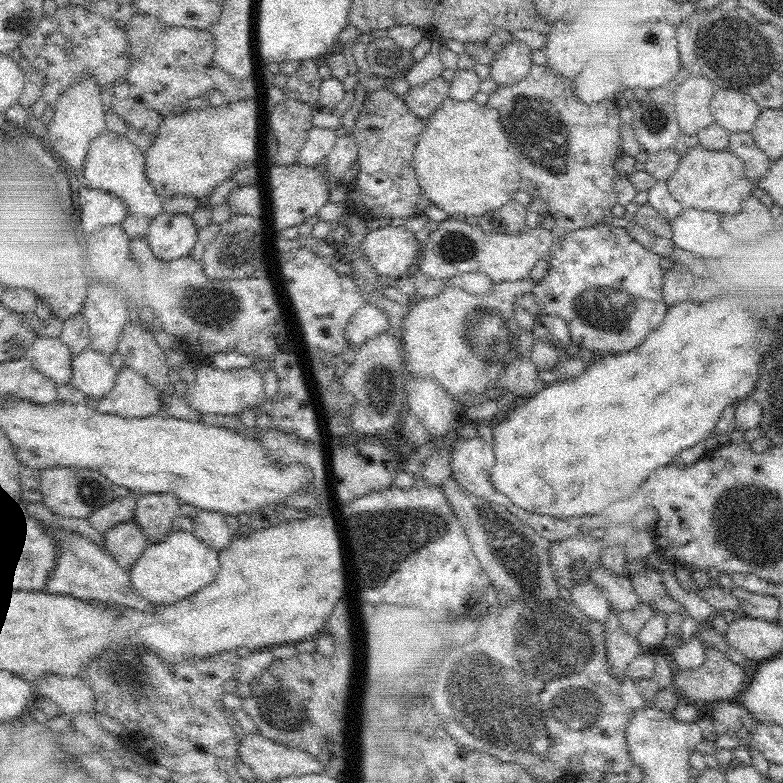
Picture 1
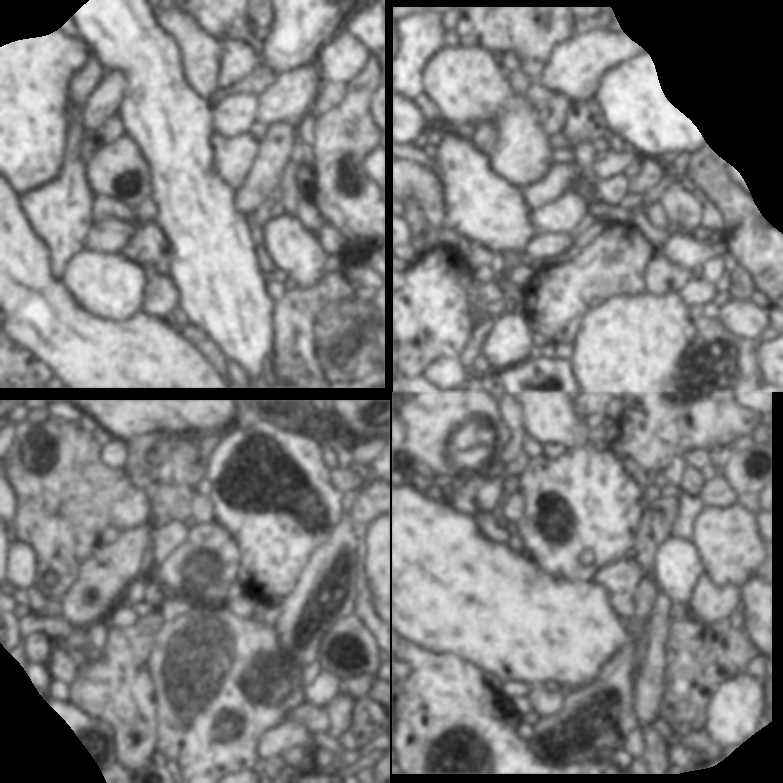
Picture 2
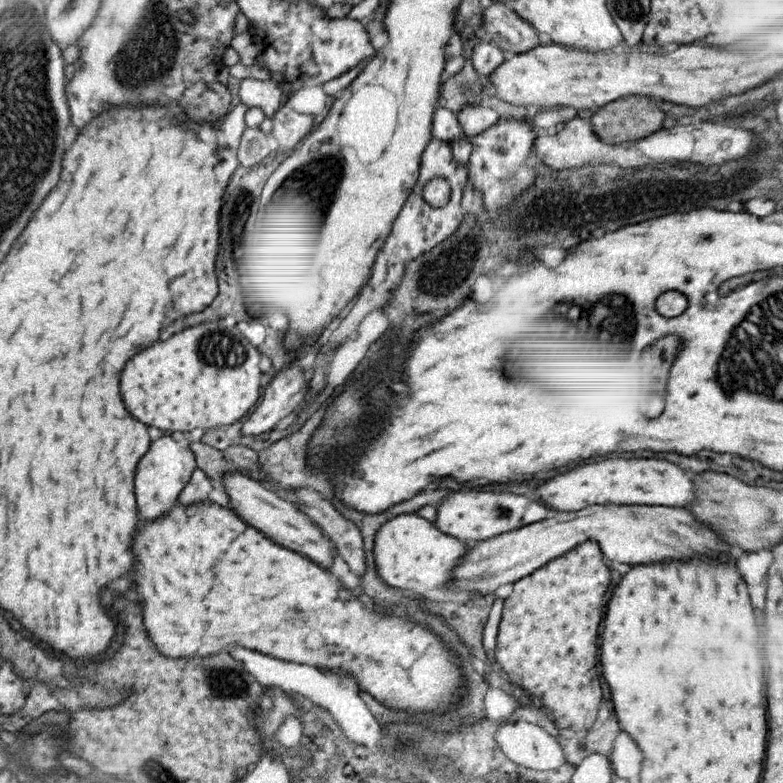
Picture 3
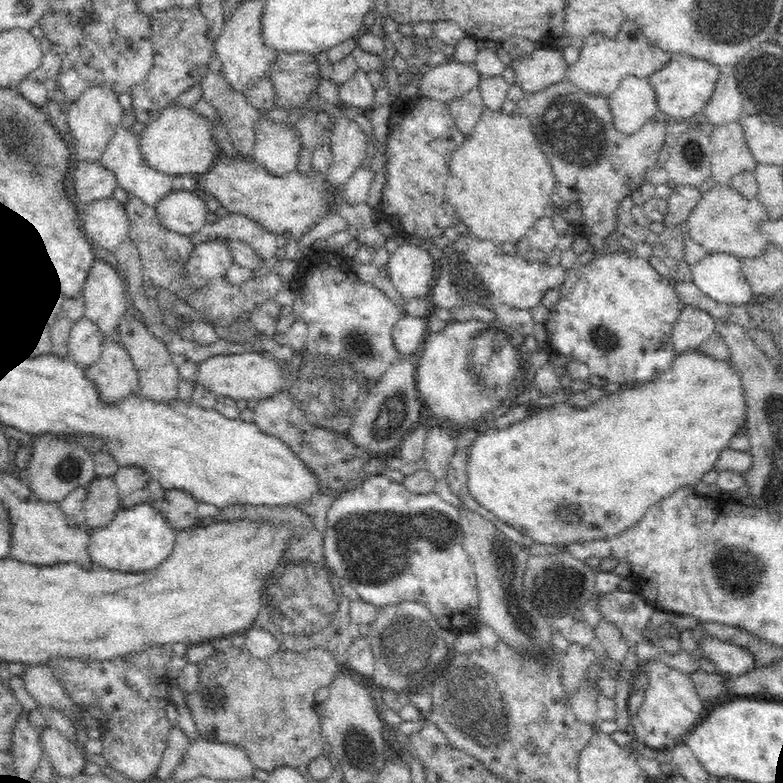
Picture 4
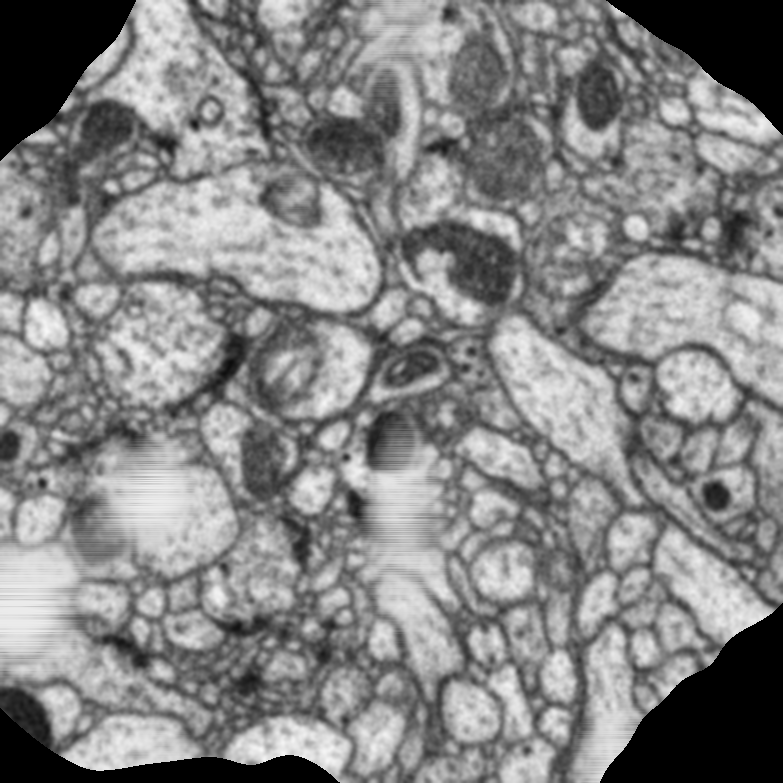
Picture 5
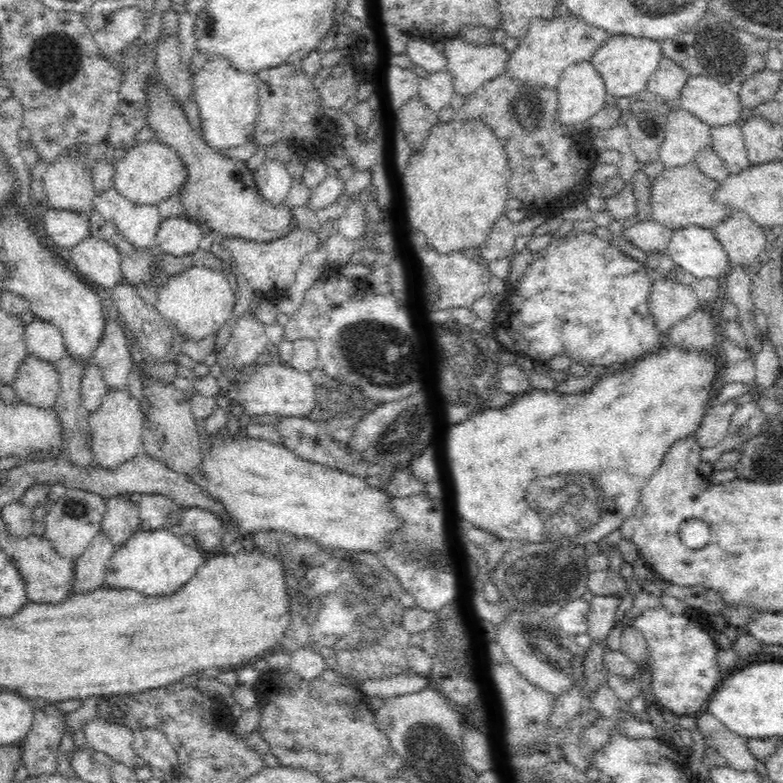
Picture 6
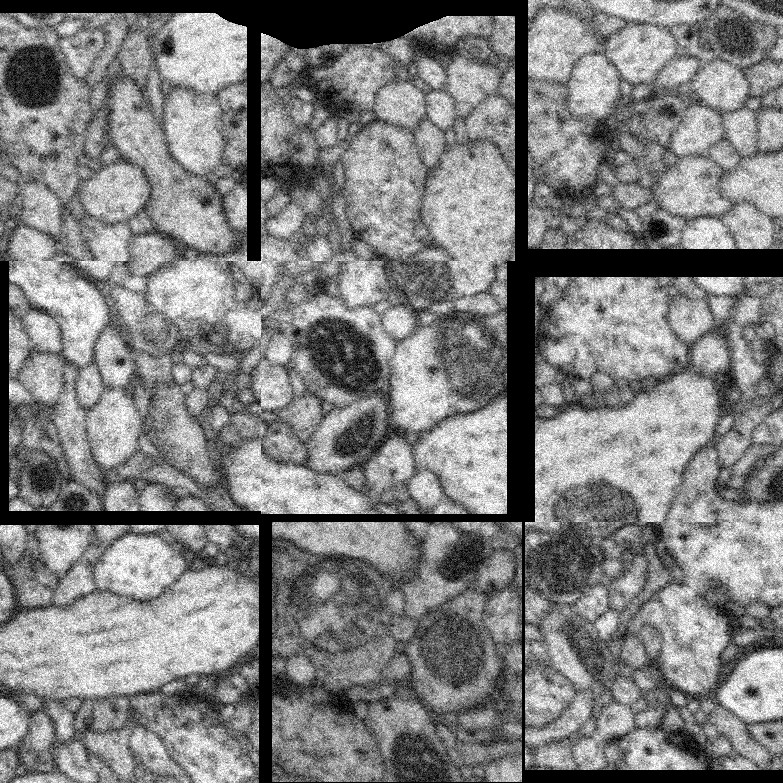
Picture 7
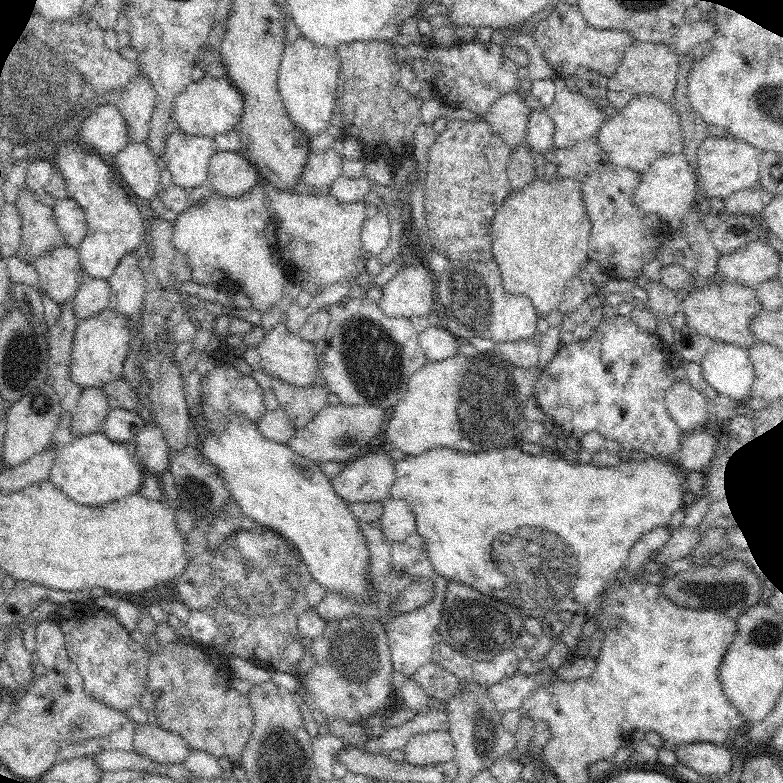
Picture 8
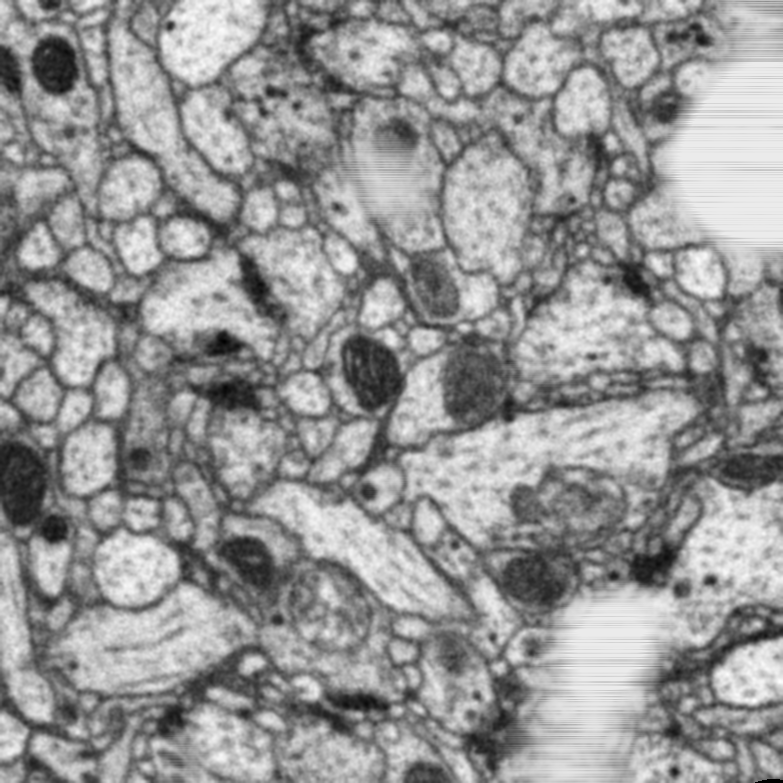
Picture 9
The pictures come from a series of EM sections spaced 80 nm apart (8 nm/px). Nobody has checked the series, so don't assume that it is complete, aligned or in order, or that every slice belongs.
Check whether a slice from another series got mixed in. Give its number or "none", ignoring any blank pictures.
3

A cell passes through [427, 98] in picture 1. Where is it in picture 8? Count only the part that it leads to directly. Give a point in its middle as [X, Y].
[521, 170]

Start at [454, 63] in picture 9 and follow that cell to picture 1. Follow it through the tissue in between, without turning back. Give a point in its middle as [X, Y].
[510, 66]

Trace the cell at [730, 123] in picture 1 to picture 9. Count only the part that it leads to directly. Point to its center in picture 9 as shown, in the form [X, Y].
[698, 81]

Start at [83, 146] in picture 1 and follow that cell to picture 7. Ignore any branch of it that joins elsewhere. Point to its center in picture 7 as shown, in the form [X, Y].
[42, 209]

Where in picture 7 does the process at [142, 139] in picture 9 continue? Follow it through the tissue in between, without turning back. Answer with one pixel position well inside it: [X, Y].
[187, 206]

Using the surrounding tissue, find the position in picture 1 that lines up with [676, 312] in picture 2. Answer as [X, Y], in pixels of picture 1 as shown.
[463, 117]

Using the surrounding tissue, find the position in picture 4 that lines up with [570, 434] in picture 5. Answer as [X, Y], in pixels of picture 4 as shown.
[211, 435]

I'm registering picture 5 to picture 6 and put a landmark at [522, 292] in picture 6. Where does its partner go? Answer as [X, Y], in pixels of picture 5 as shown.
[197, 385]

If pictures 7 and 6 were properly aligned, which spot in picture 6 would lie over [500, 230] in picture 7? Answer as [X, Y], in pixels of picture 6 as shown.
[482, 219]

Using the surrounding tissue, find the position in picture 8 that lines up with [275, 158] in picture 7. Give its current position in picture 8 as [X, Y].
[372, 121]

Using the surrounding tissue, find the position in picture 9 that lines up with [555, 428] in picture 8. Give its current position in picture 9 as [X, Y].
[547, 379]

